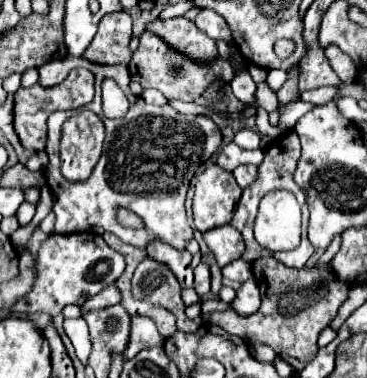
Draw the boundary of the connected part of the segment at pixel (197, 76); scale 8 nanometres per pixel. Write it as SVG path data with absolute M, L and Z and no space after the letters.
M147 31L139 35L139 49L131 57L129 73L131 73L131 81L137 81L141 87L159 89L167 99L181 99L181 101L199 99L205 87L217 77L221 77L223 81L233 79L231 65L221 57L217 57L215 61L207 65L201 65L191 59L185 59L177 51L171 51L157 35L147 33Z

